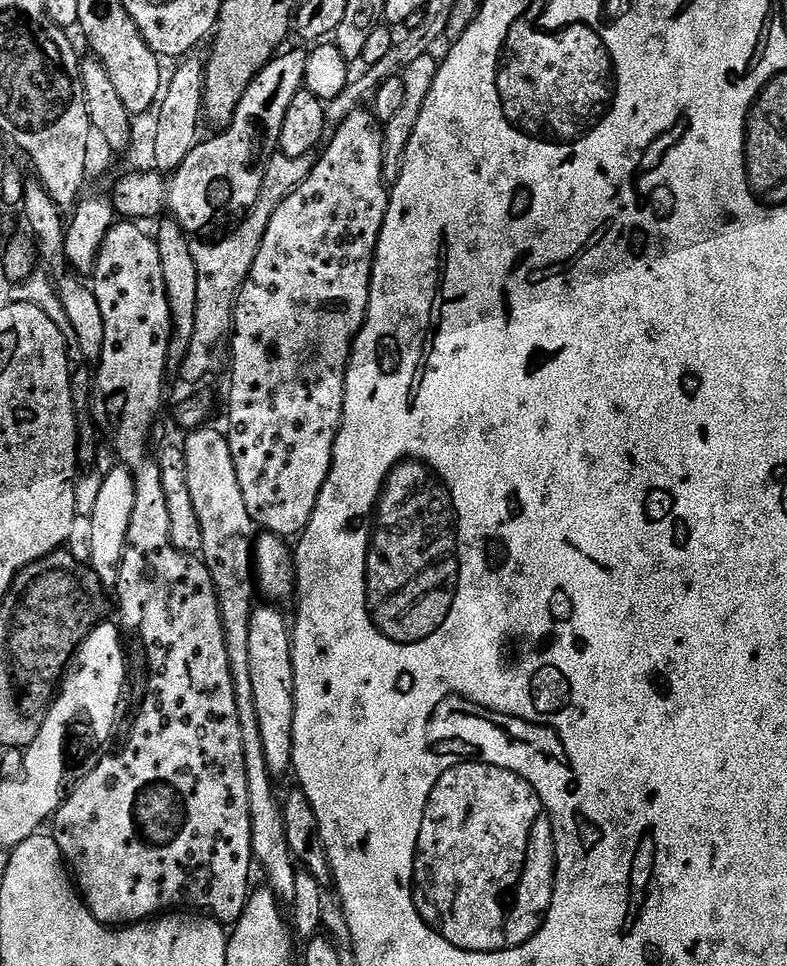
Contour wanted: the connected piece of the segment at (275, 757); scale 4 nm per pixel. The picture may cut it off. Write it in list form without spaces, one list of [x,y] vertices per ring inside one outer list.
[[[264,602],[259,606],[253,607],[252,617],[250,618],[250,683],[254,689],[254,711],[258,713],[258,730],[262,734],[262,750],[266,753],[266,766],[274,778],[289,775],[292,772],[292,751],[294,750],[294,662],[292,661],[292,633],[289,621],[284,621],[284,616],[279,612],[279,607],[271,603]]]

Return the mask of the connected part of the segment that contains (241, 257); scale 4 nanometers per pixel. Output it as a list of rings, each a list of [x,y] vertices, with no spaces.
[[[317,153],[302,154],[302,158],[290,158],[274,154],[268,159],[266,174],[262,182],[262,190],[258,194],[258,202],[243,213],[240,225],[229,236],[221,238],[217,244],[203,244],[200,238],[192,240],[194,267],[198,269],[198,314],[194,322],[194,338],[190,342],[190,350],[178,370],[188,384],[200,384],[211,372],[220,368],[220,363],[230,356],[226,341],[232,335],[236,298],[240,287],[246,282],[250,270],[254,266],[254,258],[258,258],[258,250],[262,246],[262,238],[266,234],[266,226],[270,226],[270,218],[274,210],[291,194],[314,170]]]

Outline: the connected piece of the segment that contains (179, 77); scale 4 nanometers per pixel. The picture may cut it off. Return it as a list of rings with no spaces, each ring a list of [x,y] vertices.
[[[184,58],[179,61],[176,73],[167,77],[166,87],[158,101],[156,116],[156,133],[152,136],[152,160],[161,173],[171,174],[182,162],[186,162],[186,154],[194,150],[198,143],[196,131],[202,125],[204,111],[204,66],[205,61]]]

